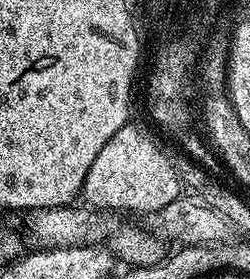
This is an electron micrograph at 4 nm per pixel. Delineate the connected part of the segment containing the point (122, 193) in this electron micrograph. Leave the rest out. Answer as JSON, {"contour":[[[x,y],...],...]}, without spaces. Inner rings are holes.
{"contour":[[[126,124],[103,144],[103,152],[95,156],[95,164],[85,177],[83,198],[88,205],[110,212],[130,210],[133,214],[148,216],[159,208],[182,197],[181,181],[177,179],[177,166],[163,151],[157,142],[145,130],[134,124]]]}

